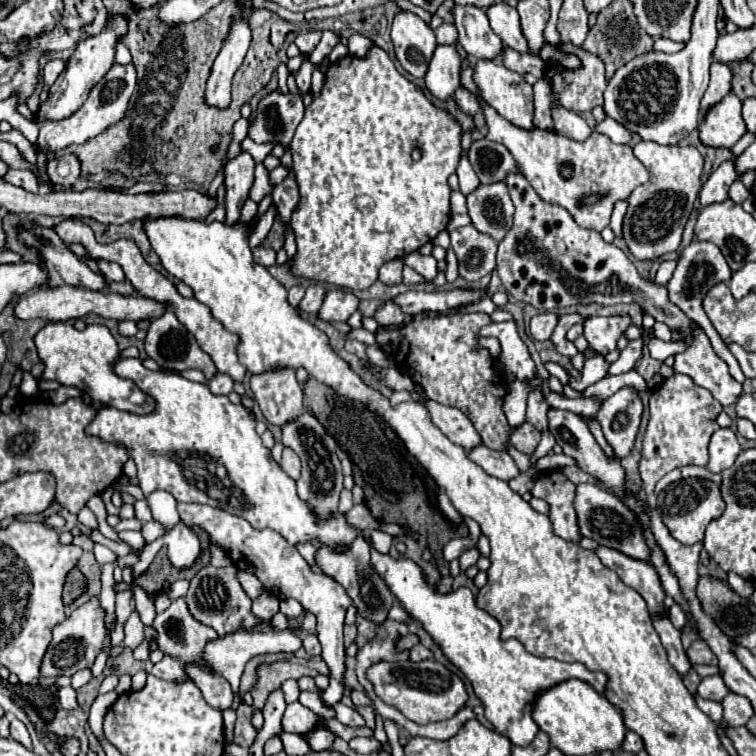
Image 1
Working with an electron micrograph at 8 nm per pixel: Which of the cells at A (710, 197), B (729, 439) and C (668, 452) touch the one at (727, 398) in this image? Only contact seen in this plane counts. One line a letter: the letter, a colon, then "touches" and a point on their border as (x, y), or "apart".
A: apart
B: apart
C: touches (701, 386)

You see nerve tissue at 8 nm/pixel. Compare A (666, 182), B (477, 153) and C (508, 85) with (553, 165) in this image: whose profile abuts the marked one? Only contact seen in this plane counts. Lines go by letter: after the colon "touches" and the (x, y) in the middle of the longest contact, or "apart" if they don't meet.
A: touches (644, 167)
B: touches (506, 149)
C: touches (504, 117)

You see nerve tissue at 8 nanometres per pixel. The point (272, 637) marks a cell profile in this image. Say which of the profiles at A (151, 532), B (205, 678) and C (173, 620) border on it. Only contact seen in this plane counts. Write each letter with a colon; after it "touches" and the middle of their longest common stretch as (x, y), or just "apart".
A: apart
B: touches (229, 684)
C: touches (204, 656)

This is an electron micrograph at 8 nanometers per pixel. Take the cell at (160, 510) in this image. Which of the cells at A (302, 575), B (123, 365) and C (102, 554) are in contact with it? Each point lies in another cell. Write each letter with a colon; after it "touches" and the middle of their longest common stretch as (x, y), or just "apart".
A: touches (178, 512)
B: touches (167, 492)
C: apart

